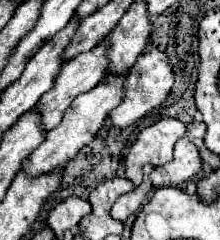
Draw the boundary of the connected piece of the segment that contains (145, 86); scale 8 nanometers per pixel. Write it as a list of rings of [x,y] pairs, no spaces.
[[[151,49],[151,51],[141,53],[137,63],[131,67],[131,71],[127,73],[127,79],[123,83],[123,91],[125,93],[123,93],[121,105],[117,105],[111,111],[113,125],[119,127],[119,129],[125,129],[125,127],[133,125],[137,119],[145,117],[155,107],[159,107],[165,101],[165,97],[169,95],[171,87],[173,87],[173,71],[171,71],[169,57],[163,51],[159,51],[159,49]]]

